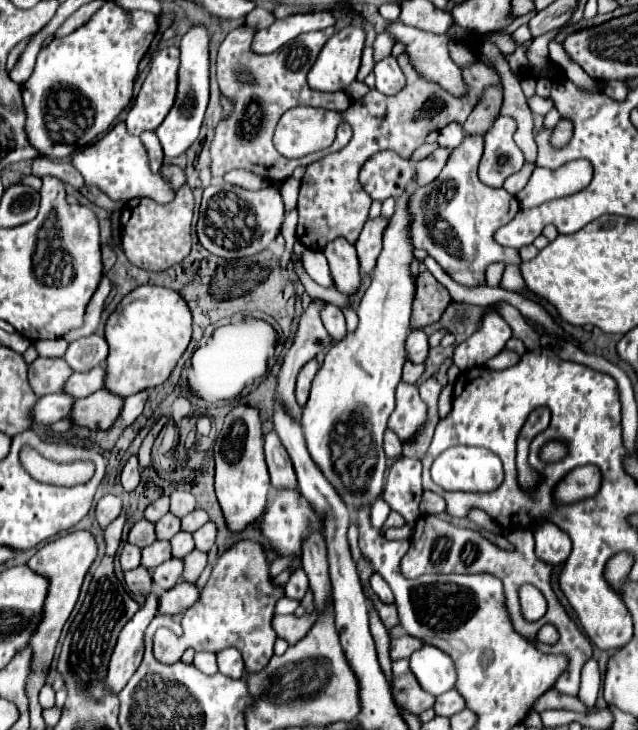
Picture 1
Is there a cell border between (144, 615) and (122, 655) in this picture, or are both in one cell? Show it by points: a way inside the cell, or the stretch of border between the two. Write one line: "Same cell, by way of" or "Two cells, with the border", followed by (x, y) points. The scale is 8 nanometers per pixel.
Same cell, by way of (127, 638)

